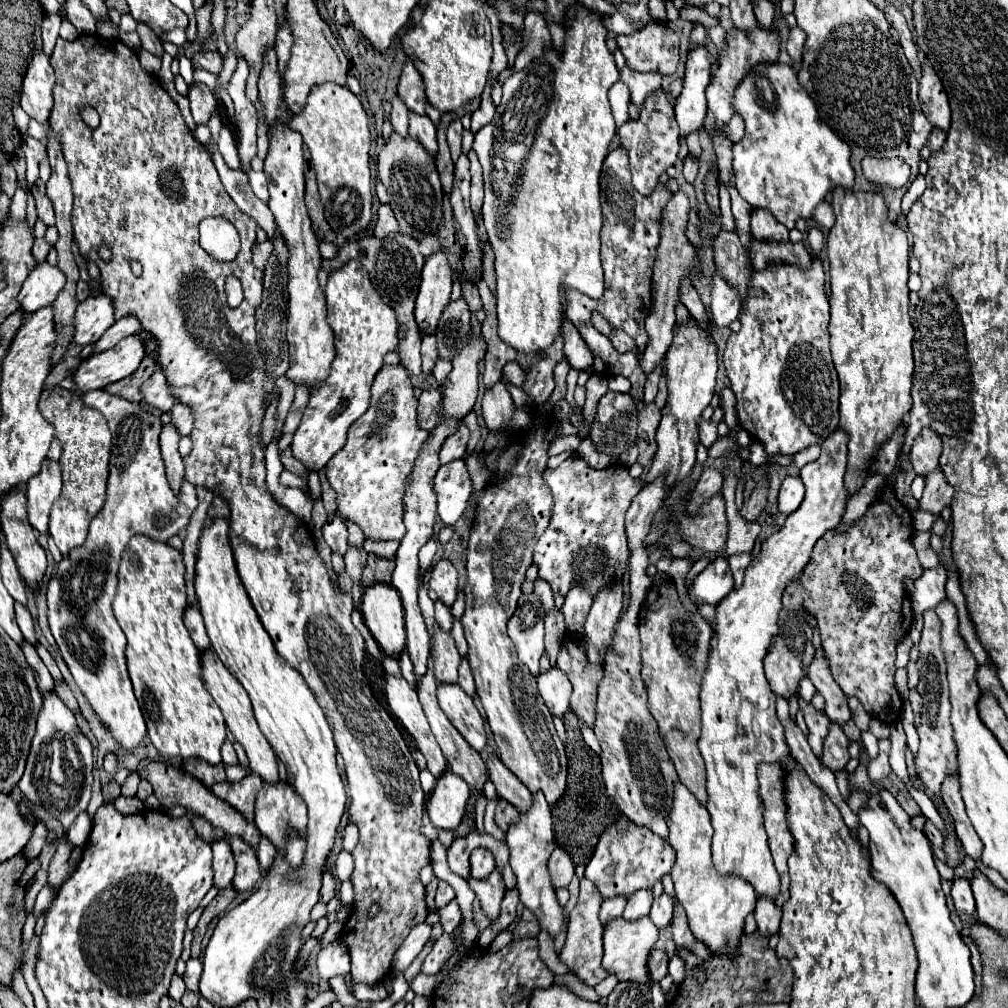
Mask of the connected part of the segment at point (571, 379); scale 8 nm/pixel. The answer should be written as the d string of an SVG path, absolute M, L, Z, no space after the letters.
M571 368L568 376L567 376L567 393L565 396L565 399L569 402L569 404L571 404L571 408L575 408L575 410L577 410L577 412L579 412L579 414L581 414L581 410L582 408L579 408L579 406L577 406L577 404L575 404L575 400L574 400L574 390L577 386L577 378L578 378L578 374L579 371Z

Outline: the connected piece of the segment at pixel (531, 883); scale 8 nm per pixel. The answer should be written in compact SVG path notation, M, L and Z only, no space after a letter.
M535 794L531 810L527 814L521 814L517 824L509 826L507 846L511 850L511 868L517 876L517 890L521 894L521 902L535 914L541 930L549 932L555 938L565 930L565 908L557 902L555 888L551 884L551 874L547 868L555 842L553 842L552 809L545 802L543 794Z

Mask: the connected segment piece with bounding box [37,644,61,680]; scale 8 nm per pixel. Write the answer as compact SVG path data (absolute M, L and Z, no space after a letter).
M37 644L37 652L39 652L39 656L41 656L41 660L45 662L45 666L49 668L49 672L51 672L51 676L53 676L55 680L61 680L61 672L59 672L59 668L57 668L57 664L55 664L55 660L53 660L53 656L49 654L49 650L47 650L47 648L43 648L41 644Z

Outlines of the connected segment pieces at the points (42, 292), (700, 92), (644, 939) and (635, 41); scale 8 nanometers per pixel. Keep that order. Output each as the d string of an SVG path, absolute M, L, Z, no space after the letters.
M49 262L37 264L19 292L21 308L25 312L35 312L43 306L49 306L57 298L63 284L65 274L57 266L51 266Z
M707 44L693 46L687 52L683 92L675 102L675 118L683 136L703 126L703 120L707 114L705 90L713 78L713 62L709 58L711 58L711 52Z
M647 916L639 918L637 922L625 922L623 918L613 920L609 922L609 926L605 926L605 932L603 932L603 946L605 946L603 968L609 974L615 974L619 980L641 982L645 986L651 986L653 980L647 970L647 960L655 942L657 942L657 928Z
M651 20L637 34L619 34L615 40L631 70L659 72L661 76L675 74L679 64L679 38L665 24Z

